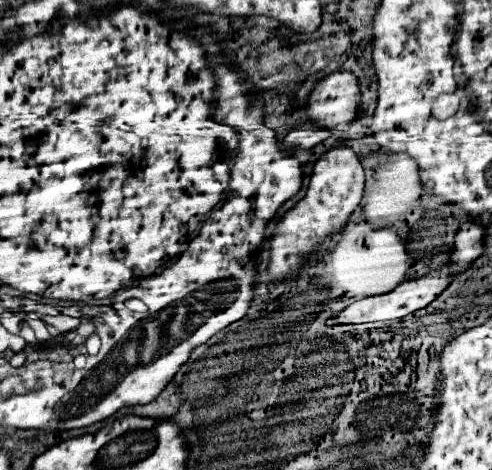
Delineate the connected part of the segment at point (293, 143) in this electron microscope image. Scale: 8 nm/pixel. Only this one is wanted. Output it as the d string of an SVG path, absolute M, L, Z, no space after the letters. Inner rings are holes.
M300 129L300 131L292 131L282 139L282 149L312 149L314 145L318 145L320 141L328 139L330 133L326 129Z

